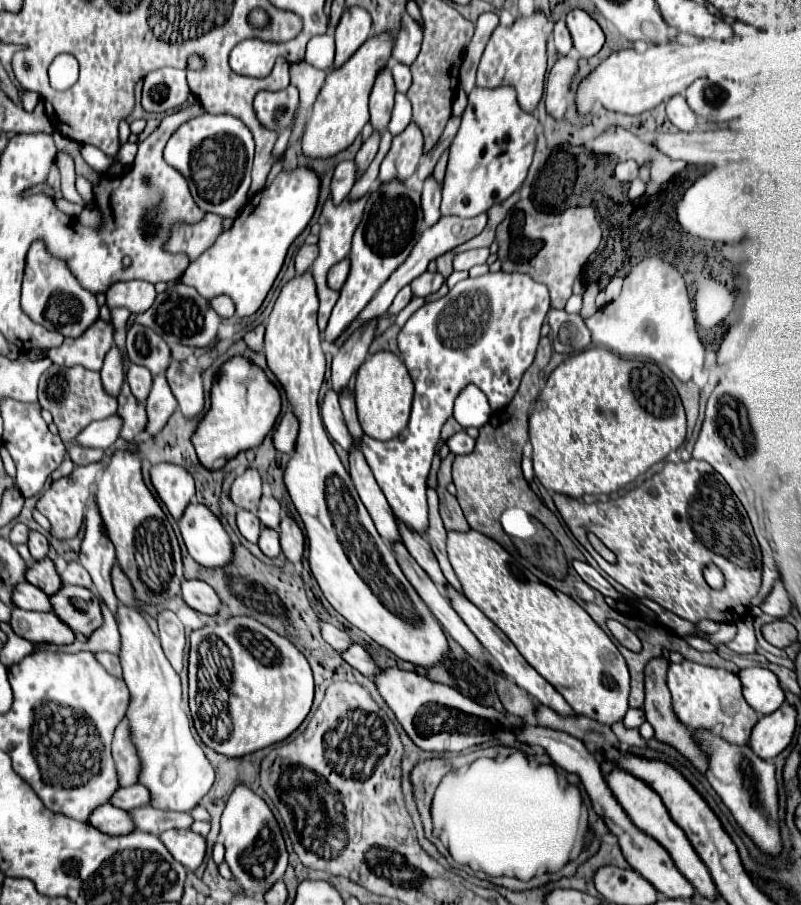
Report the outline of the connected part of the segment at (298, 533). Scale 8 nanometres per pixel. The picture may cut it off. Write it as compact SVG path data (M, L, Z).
M284 515L280 523L280 545L282 545L282 551L286 553L286 559L292 563L298 563L304 553L304 543L306 543L306 537L300 525L294 521L292 515Z

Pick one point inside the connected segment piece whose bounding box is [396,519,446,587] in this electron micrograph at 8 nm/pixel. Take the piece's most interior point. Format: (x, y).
(418, 546)

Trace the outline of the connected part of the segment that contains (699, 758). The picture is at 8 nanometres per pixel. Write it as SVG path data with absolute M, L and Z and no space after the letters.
M664 657L660 659L652 659L648 665L646 665L646 671L644 671L644 683L646 683L646 699L644 699L644 711L646 711L646 719L648 723L654 727L656 731L656 737L672 747L676 747L686 759L692 761L692 765L704 773L706 771L706 757L702 755L702 751L698 749L698 745L692 741L690 737L690 729L686 725L682 725L674 713L672 713L672 705L670 705L670 691L668 691L668 685L666 685L666 669L668 669L668 661Z

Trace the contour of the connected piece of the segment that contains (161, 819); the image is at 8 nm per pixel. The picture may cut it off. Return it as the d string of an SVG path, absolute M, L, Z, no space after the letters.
M140 807L130 811L136 829L152 833L152 835L162 835L166 829L176 829L176 827L190 827L194 823L190 813L174 813L174 811L162 811L154 807Z

